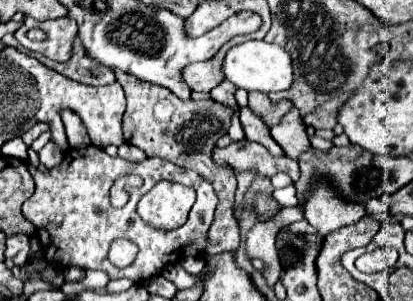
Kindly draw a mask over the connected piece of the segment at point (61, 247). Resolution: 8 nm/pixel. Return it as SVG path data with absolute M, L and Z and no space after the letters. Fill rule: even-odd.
M90 145L86 149L70 149L68 153L64 153L64 161L60 163L60 167L52 167L48 173L34 171L34 167L30 167L30 173L36 181L36 191L22 205L22 213L26 219L30 219L36 225L38 239L46 247L46 259L60 267L100 269L100 271L108 273L110 279L126 277L140 285L140 283L148 281L150 277L160 275L162 269L168 263L178 261L178 257L206 255L208 229L210 229L214 207L216 207L216 195L214 195L212 185L208 185L194 171L180 169L158 157L148 157L140 163L130 163L130 161L124 161L122 157L110 157L104 149ZM128 173L136 173L138 177L142 177L144 185L130 191L126 187L130 197L129 201L122 209L116 209L110 205L108 191L116 179L120 179ZM160 179L178 181L196 191L196 203L192 205L188 221L174 231L156 231L150 225L146 225L136 213L140 197L144 193L148 193L150 187L154 187L156 181L160 181ZM118 237L128 237L132 243L138 245L138 255L136 255L134 263L124 269L114 267L106 257L112 241Z

